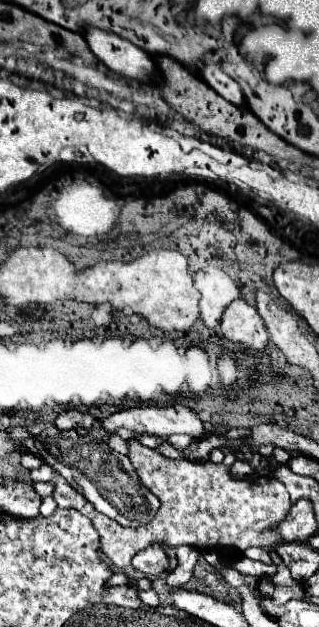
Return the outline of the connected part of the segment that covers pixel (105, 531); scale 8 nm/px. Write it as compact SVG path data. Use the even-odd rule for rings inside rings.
M130 440L130 460L142 484L160 500L160 510L146 526L122 528L108 516L102 516L84 496L80 496L60 478L56 480L52 494L58 508L74 508L92 520L96 532L100 534L102 552L118 570L126 570L132 556L152 542L164 542L170 546L188 544L194 548L234 546L238 550L282 544L282 536L276 532L276 526L286 518L292 502L286 486L280 480L258 474L234 478L224 464L190 462L186 458L170 460L136 440Z

